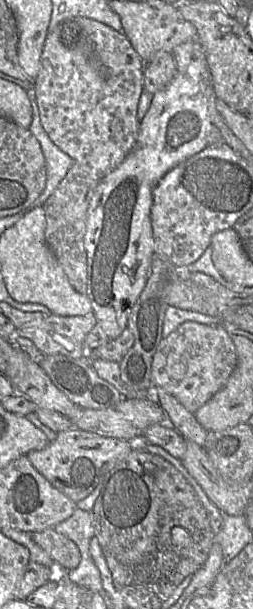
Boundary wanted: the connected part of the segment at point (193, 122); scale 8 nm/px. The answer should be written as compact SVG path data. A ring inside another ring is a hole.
M204 59L204 61L193 61L190 63L185 73L178 72L175 78L166 88L153 94L150 107L140 122L138 136L134 147L114 170L101 179L93 193L87 212L86 233L84 237L84 246L87 254L86 295L91 303L92 313L95 316L97 323L100 324L110 340L116 339L125 329L128 328L128 320L131 309L144 289L148 278L151 259L154 255L154 238L150 218L150 211L153 203L153 189L155 185L163 178L163 176L174 166L199 153L208 146L208 134L211 132L213 126L209 115L209 101L212 94L214 94L214 90L211 83L211 72L209 70L207 59Z

